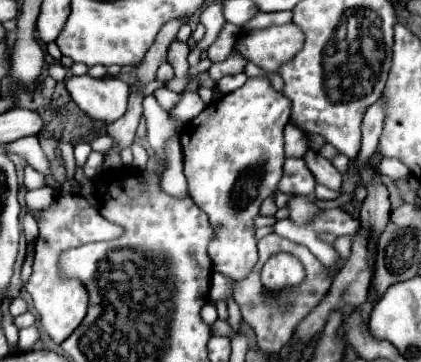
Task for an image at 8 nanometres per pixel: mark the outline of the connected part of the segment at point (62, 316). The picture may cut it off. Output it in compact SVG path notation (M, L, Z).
M58 193L56 199L36 215L36 223L40 235L34 245L34 271L26 283L26 291L30 291L34 299L34 307L40 313L40 321L44 331L56 341L62 343L84 319L88 307L86 287L78 279L62 279L58 273L60 253L70 247L80 247L94 241L110 241L118 239L124 233L124 227L106 221L86 197L74 193Z

